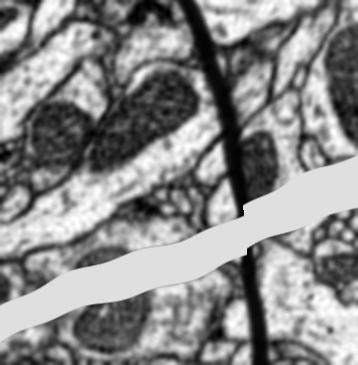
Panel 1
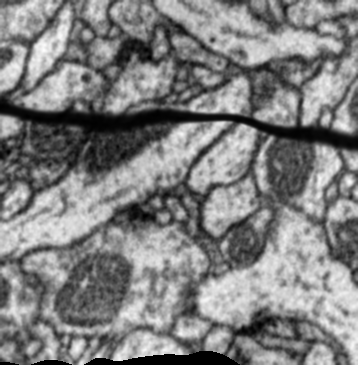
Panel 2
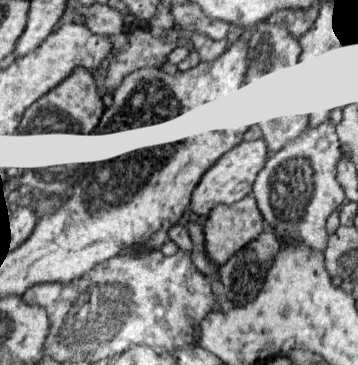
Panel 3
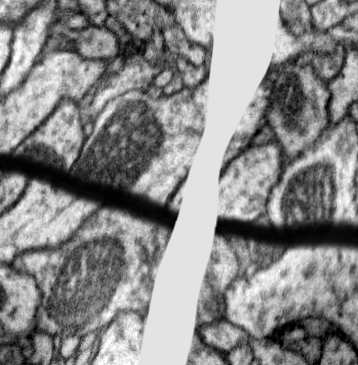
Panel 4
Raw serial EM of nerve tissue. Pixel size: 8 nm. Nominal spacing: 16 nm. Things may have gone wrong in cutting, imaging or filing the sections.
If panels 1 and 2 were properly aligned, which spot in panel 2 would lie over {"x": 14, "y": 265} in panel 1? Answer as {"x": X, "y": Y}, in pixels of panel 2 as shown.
{"x": 13, "y": 266}

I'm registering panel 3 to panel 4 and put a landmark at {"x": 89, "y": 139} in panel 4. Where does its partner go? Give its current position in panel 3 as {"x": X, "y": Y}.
{"x": 109, "y": 109}

